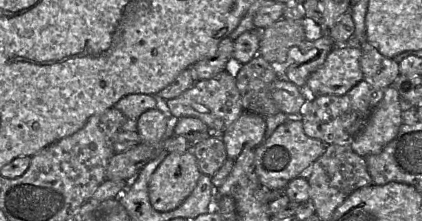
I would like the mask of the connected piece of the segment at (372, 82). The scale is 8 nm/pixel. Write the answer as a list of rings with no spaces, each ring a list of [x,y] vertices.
[[[367,40],[359,45],[361,49],[360,67],[363,77],[352,89],[342,96],[317,96],[313,101],[307,101],[300,111],[300,120],[307,136],[321,140],[325,145],[350,143],[365,127],[373,110],[384,96],[385,90],[392,86],[400,75],[399,64],[392,58],[386,58],[379,53]]]

